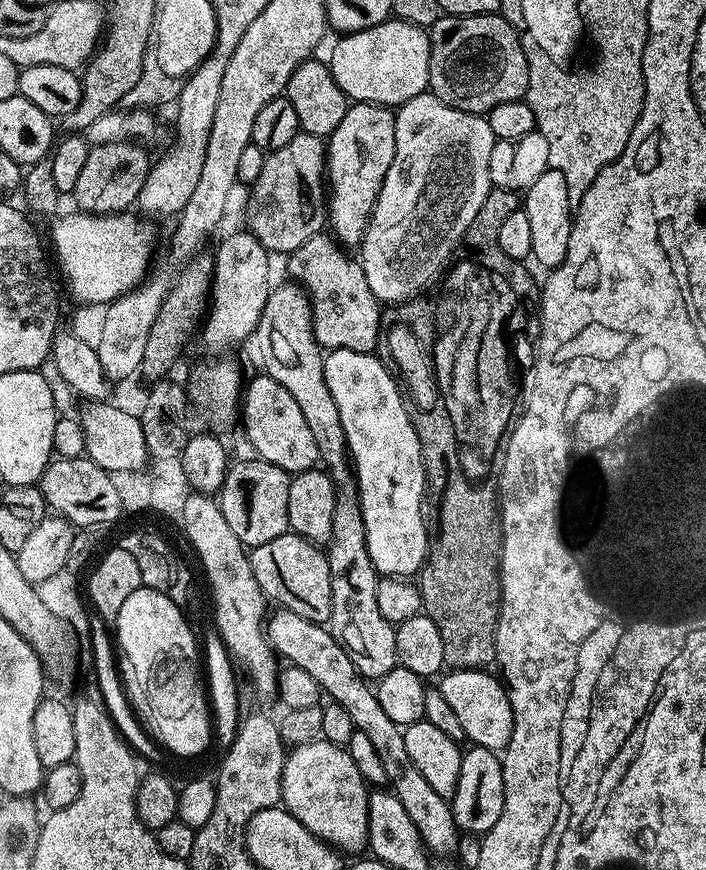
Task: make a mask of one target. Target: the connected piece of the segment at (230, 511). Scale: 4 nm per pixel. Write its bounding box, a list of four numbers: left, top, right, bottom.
[218,458,292,549]

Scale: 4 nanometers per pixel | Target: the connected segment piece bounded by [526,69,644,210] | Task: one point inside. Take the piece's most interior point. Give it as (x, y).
(583, 138)

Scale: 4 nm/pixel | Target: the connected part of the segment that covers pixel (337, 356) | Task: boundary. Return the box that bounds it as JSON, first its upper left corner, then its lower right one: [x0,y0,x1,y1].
[324,348,428,578]

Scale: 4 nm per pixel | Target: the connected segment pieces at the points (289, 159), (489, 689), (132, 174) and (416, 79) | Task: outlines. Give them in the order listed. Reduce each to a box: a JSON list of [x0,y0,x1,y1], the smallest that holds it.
[[247,132,328,254],[438,668,514,753],[70,140,150,216],[330,18,430,106]]

